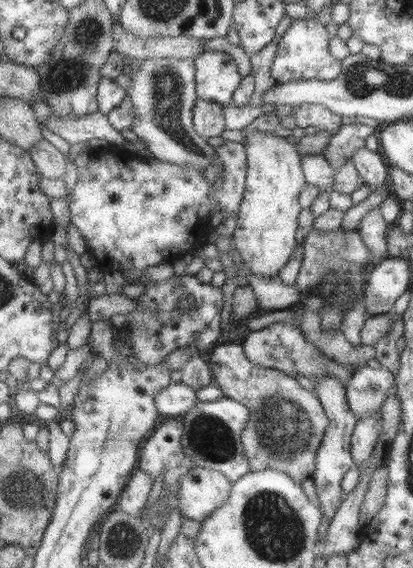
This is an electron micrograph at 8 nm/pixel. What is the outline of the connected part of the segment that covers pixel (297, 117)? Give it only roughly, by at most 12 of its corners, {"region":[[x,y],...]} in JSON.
{"region":[[321,105],[293,106],[296,127],[316,126],[334,135],[342,117]]}

